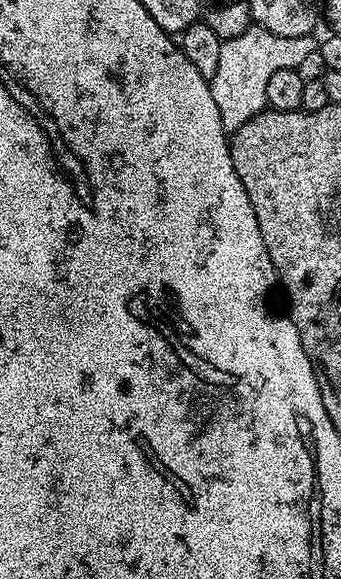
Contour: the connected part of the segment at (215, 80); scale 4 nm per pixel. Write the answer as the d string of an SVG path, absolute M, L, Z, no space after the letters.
M258 27L247 29L245 35L237 35L237 39L223 42L217 71L209 80L213 103L217 103L217 112L221 115L224 129L234 131L245 127L249 119L264 112L268 108L265 86L269 84L271 76L282 69L303 67L316 49L314 36L282 37Z

